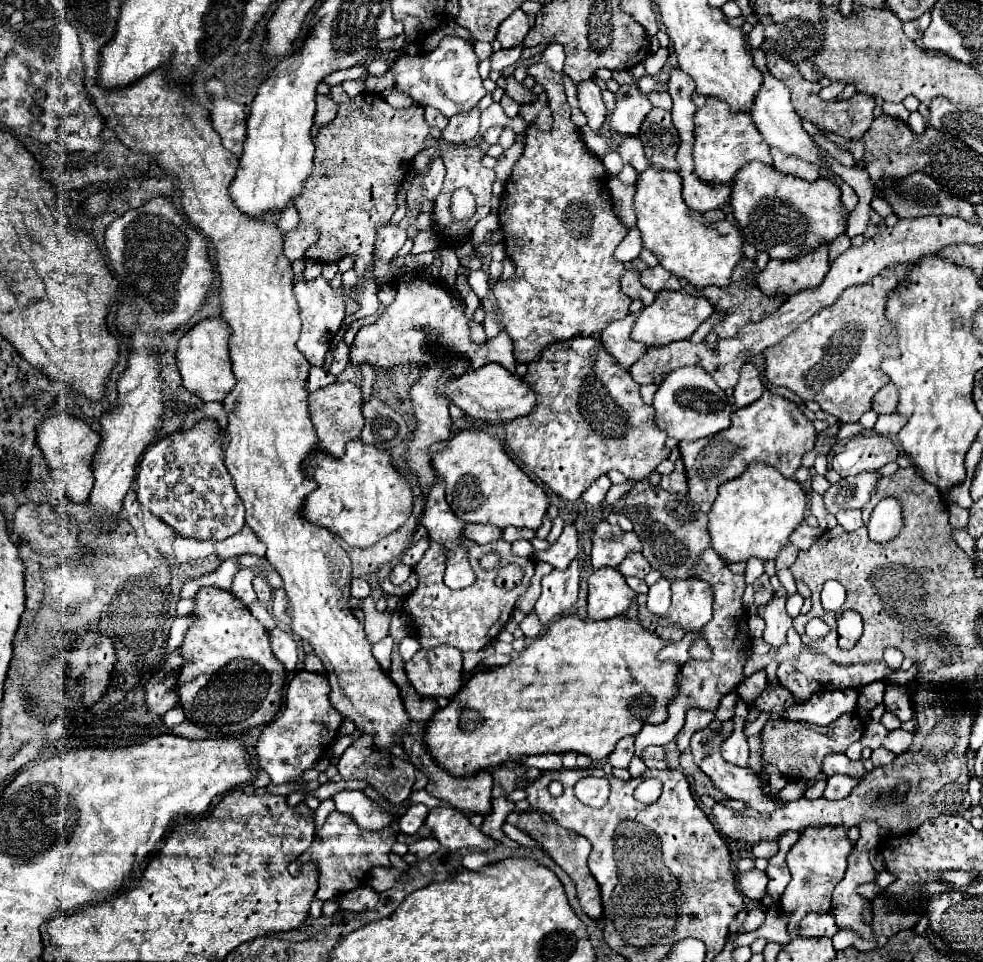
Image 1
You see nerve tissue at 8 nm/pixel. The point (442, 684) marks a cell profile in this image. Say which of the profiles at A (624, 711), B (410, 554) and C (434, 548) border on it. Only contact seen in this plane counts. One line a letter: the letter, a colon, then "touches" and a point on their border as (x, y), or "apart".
A: touches (458, 690)
B: apart
C: touches (442, 644)

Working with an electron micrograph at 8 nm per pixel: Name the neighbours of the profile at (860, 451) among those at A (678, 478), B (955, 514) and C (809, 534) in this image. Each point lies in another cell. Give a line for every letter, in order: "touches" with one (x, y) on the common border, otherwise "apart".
A: apart
B: apart
C: apart

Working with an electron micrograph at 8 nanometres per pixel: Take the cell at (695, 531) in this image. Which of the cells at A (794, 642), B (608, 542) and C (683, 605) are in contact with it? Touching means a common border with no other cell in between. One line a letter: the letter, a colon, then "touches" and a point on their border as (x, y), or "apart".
A: apart
B: touches (638, 539)
C: touches (681, 579)

